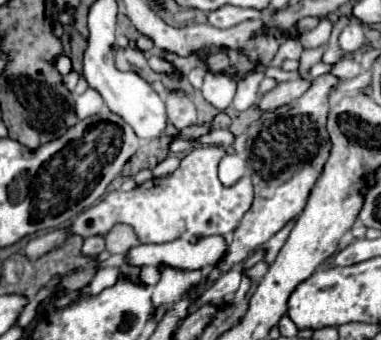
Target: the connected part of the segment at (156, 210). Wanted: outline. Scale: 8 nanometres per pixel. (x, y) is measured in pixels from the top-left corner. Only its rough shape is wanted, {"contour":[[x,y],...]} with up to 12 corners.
{"contour":[[221,147],[175,173],[111,191],[25,245],[29,259],[115,223],[141,243],[231,235],[253,201],[249,177],[223,187]]}

